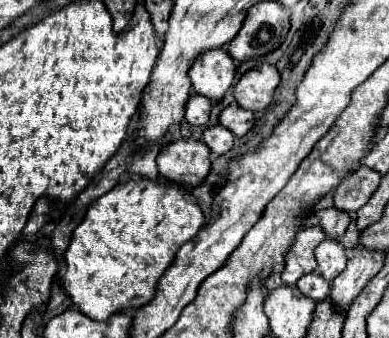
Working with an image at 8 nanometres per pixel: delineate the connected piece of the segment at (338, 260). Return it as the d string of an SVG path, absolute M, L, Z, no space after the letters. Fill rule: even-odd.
M329 239L319 243L315 257L317 257L319 275L325 281L333 281L345 269L345 263L347 263L347 255L345 255L343 245L339 241L329 241Z

